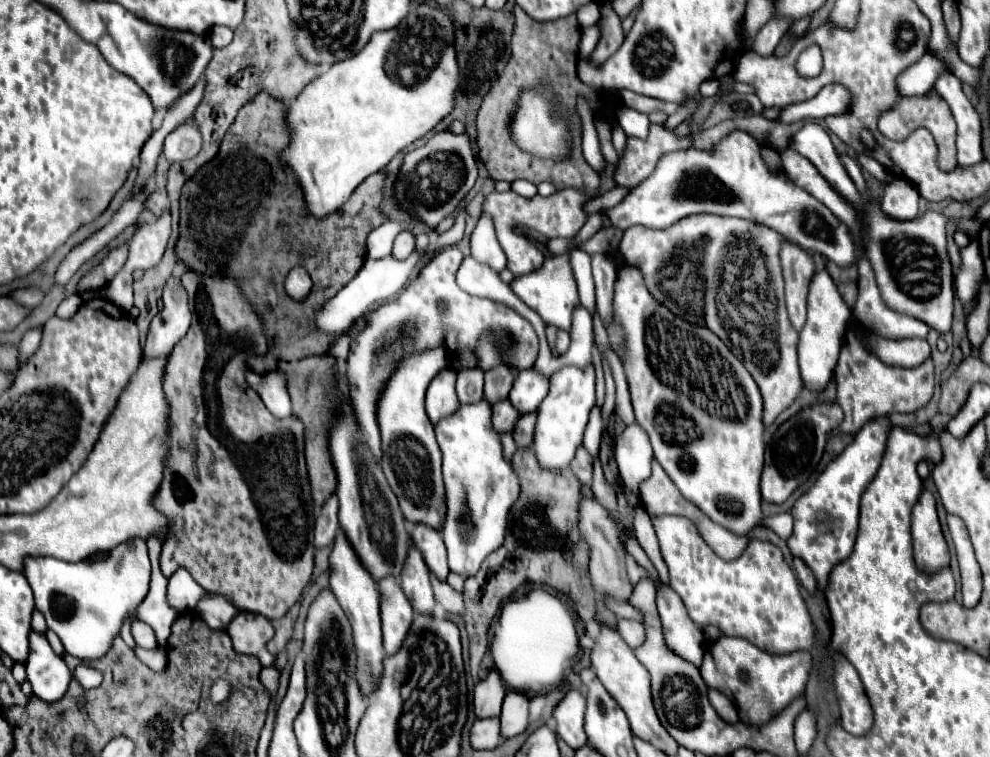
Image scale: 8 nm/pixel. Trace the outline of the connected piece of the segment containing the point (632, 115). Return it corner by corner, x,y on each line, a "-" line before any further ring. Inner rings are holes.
622,107
622,111
618,113
618,123
626,135
640,137
640,139
646,139
646,135
648,135
648,127
650,127
648,115
638,113
630,107

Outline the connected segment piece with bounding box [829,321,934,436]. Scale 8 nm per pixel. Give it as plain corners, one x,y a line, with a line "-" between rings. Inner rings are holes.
856,321
856,327
846,327
844,341
834,371
836,381
836,401
844,411
844,421
838,429
830,431
829,435
856,435
864,423
874,417
892,415
892,413
914,413
924,407
934,391
934,365
926,361
914,368
892,367
884,365
876,355
872,355
864,343
860,341
860,331
864,325

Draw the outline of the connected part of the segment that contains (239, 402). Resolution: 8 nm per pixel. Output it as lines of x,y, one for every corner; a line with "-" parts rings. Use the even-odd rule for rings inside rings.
186,272
181,283
186,289
189,297
189,303
194,301
195,294
200,287
200,301
210,301
210,303
200,303
200,309
196,309
196,305
192,307
192,327
190,331
184,335
184,341
178,341
170,353
170,361
166,367
166,375
164,375
164,393
170,401
170,409
172,409
172,421
170,421
170,457
166,461
166,473
164,473
164,481
160,485
160,491
154,499
154,505
166,513
168,517
172,517
174,521
174,535
172,539
166,541
162,555
160,555
160,569
164,573
164,577
168,579
178,567
186,567
190,571
190,575
194,577
194,581
204,587
210,593
220,593
230,597
235,602
236,607
242,611
238,613
238,617
232,621
232,625
228,627
228,635
232,639
232,647
236,653
240,655
252,655
258,657
258,661
264,667
272,667
274,663
274,655
266,649
266,643
274,637
274,627
268,619
280,619
288,613
288,609
300,599
304,587
310,583
312,577
312,569
314,569
314,503
312,503
312,493
310,493
310,483
308,483
308,469
306,469
306,459
304,459
304,425
298,417
286,417
286,419
278,419
274,417
258,399
258,395
254,391
250,391
250,387
244,387
244,365
248,367
248,357
250,355
266,355
268,353
268,345
266,341
258,341
258,333
260,333
260,321
258,315
254,311
254,307
250,305
250,301
246,301
246,295
242,293
242,289
238,287
238,279
234,277
226,277
226,275
200,275
200,273
-
266,523
270,525
270,531
274,531
274,543
270,541

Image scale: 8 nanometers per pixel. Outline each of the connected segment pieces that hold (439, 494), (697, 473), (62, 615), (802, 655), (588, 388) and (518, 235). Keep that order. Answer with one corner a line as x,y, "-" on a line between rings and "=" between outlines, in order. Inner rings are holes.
444,349
428,353
414,353
398,365
394,377
384,389
384,397
378,403
378,423
382,433
382,471
390,489
400,501
400,509
408,523
422,523
430,529
442,531
446,519
446,493
442,483
442,451
436,443
434,427
424,411
424,393
430,381
448,367
450,357
=
622,265
618,269
614,291
614,317
626,329
626,357
622,359
622,365
630,383
638,425
648,433
656,461
662,465
668,477
672,477
680,493
714,523
726,527
734,535
746,537
754,527
766,525
766,517
760,509
758,485
764,465
762,395
742,361
738,361
718,337
710,345
714,345
714,349
730,361
738,377
742,377
740,381
742,389
746,389
746,397
750,397
750,417
746,417
746,421
714,421
714,417
706,417
702,409
694,409
686,397
678,397
674,389
658,385
654,373
650,373
650,365
646,365
644,345
646,323
652,315
660,315
660,307
652,301
650,293
646,293
642,275
638,275
638,271
630,265
=
134,539
98,561
66,563
54,557
30,557
24,563
24,577
34,591
36,609
44,615
48,629
60,637
66,653
94,661
110,651
124,621
136,619
136,609
148,595
150,559
146,543
=
708,625
702,631
710,643
714,643
716,639
718,641
716,645
710,645
710,649
706,651
700,673
706,685
730,697
730,701
738,707
742,723
746,725
766,723
772,717
776,717
792,699
804,693
808,675
812,669
812,657
808,651
772,655
758,649
748,639
736,639
736,637
726,637
726,635
722,637
722,631
714,625
=
566,365
550,377
550,393
538,407
538,425
534,435
534,451
542,467
568,467
576,449
582,445
588,415
596,405
596,373
594,365
586,365
586,371
574,365
=
562,189
550,197
532,197
532,199
524,199
520,195
516,195
514,191
508,193
490,193
486,203
484,203
484,211
492,215
494,219
494,227
496,227
496,235
498,241
508,257
508,269
520,277
520,275
528,275
536,269
542,267
542,251
538,249
538,245
530,239
526,239
526,235
530,231
540,233
544,239
552,239
552,237
562,237
562,239
570,239
574,237
582,225
586,223
586,211
584,205
592,199
592,195
588,195
582,189

